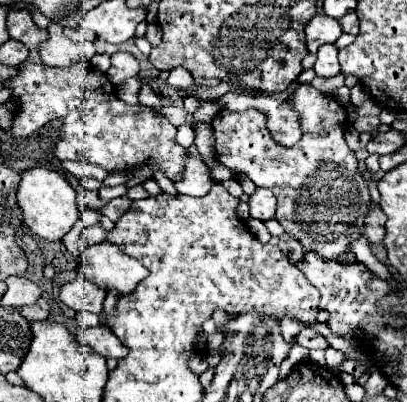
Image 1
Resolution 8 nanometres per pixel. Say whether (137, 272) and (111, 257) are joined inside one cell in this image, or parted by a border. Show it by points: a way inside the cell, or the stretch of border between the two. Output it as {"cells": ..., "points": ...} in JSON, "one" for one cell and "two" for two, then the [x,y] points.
{"cells":"one","points":[[125,265]]}

